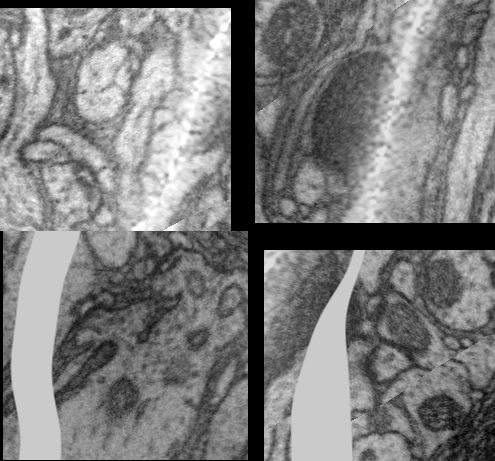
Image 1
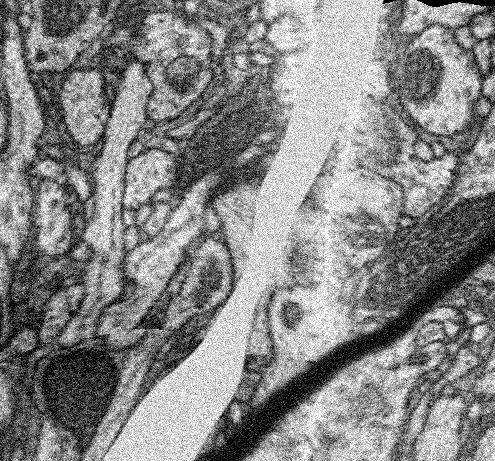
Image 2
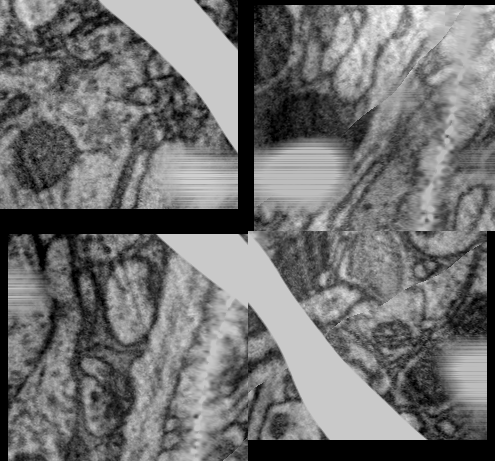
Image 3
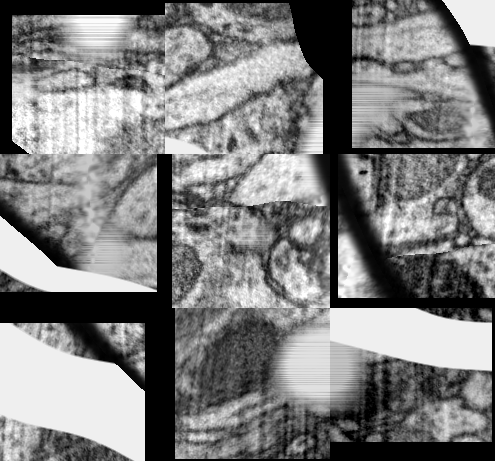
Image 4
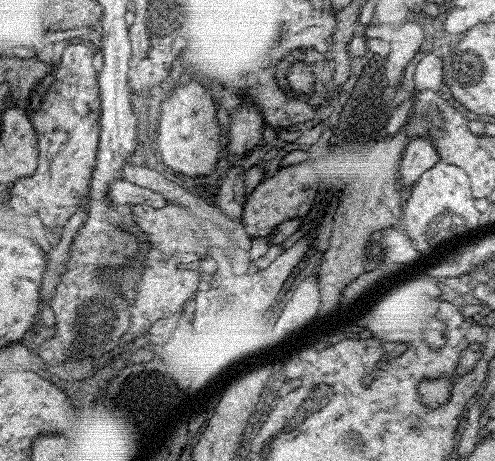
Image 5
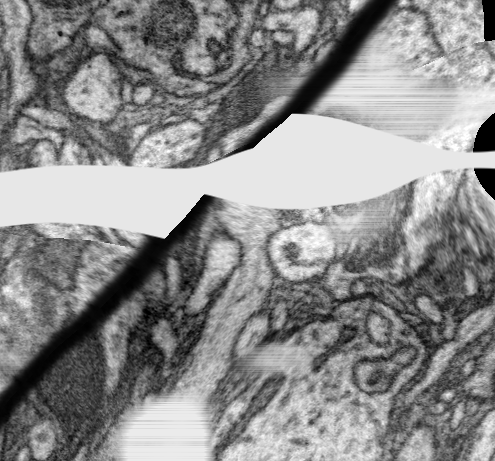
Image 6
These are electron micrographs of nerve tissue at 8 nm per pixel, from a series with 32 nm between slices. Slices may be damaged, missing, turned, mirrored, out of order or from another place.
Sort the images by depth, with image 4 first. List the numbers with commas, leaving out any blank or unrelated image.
4, 3, 2, 1, 5, 6

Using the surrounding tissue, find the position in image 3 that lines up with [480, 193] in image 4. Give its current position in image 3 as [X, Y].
[430, 236]

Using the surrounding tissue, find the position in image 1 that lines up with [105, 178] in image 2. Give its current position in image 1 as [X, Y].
[123, 148]

